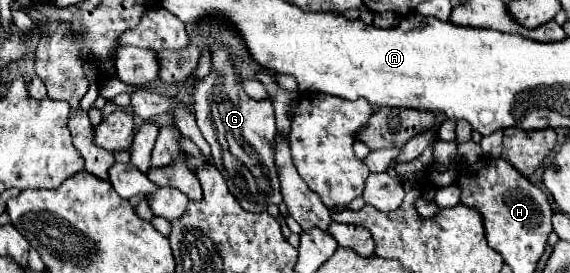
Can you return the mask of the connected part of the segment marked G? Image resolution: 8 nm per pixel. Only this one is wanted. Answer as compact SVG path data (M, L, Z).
M213 46L213 68L215 68L215 72L211 72L207 78L199 80L199 82L197 82L197 86L195 86L195 92L193 92L197 126L199 126L201 134L203 134L203 138L205 138L205 140L209 142L209 146L211 146L211 152L213 152L213 164L219 168L219 172L221 172L221 174L223 174L223 178L227 180L227 186L229 186L231 194L237 198L237 202L241 204L241 208L243 208L243 210L251 210L251 212L265 212L269 204L281 204L281 200L283 200L283 198L281 198L279 174L277 174L277 166L275 166L275 134L277 134L277 130L275 130L275 114L273 114L273 104L271 104L269 100L253 100L253 98L249 98L249 96L243 92L241 84L237 84L239 74L237 74L237 72L235 72L235 68L231 66L229 52L227 52L227 50L223 50L223 48L219 48L219 46Z

